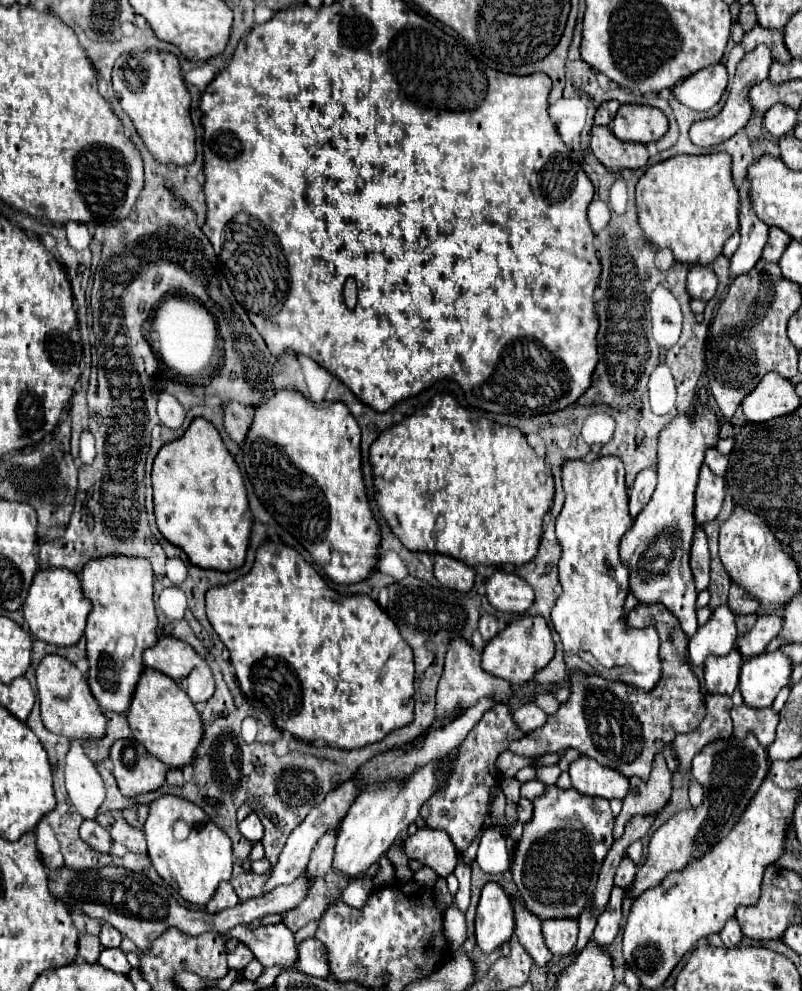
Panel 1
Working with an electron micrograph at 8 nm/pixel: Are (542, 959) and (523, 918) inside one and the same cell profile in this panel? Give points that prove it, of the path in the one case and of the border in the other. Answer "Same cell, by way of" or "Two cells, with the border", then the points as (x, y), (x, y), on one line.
Same cell, by way of (531, 945)

